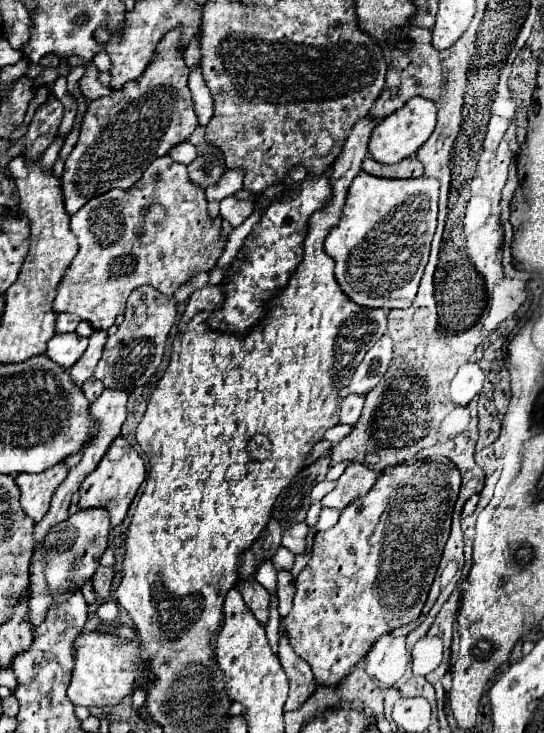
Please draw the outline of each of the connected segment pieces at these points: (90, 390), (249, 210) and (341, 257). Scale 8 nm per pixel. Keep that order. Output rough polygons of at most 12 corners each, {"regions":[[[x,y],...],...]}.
{"regions":[[[97,378],[83,382],[85,396],[93,402],[105,390]],[[221,200],[221,216],[241,226],[253,214],[253,200]],[[359,172],[325,238],[365,308],[409,308],[437,226],[435,178]]]}

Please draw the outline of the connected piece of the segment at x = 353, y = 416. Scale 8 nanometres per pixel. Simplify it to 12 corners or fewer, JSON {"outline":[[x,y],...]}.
{"outline":[[347,396],[341,404],[341,424],[355,424],[365,396]]}

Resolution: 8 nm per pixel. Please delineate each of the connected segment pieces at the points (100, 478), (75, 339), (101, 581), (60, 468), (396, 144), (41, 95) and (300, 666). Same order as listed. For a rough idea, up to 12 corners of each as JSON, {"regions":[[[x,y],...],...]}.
{"regions":[[[125,438],[113,440],[81,484],[81,510],[107,508],[125,520],[145,480],[145,462]],[[55,334],[47,356],[71,368],[85,352],[87,338]],[[99,566],[93,576],[97,598],[109,596],[115,568]],[[61,462],[41,474],[15,476],[21,506],[39,522],[69,468]],[[411,98],[369,138],[377,162],[409,158],[433,134],[435,102]],[[47,86],[37,88],[29,102],[25,124],[31,122],[35,110],[49,100],[51,90]],[[283,634],[279,660],[289,678],[283,710],[293,712],[315,692],[313,672]]]}

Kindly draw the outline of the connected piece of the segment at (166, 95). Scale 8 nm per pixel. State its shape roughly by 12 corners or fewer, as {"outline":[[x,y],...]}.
{"outline":[[167,32],[139,80],[89,104],[67,214],[129,190],[197,128]]}

